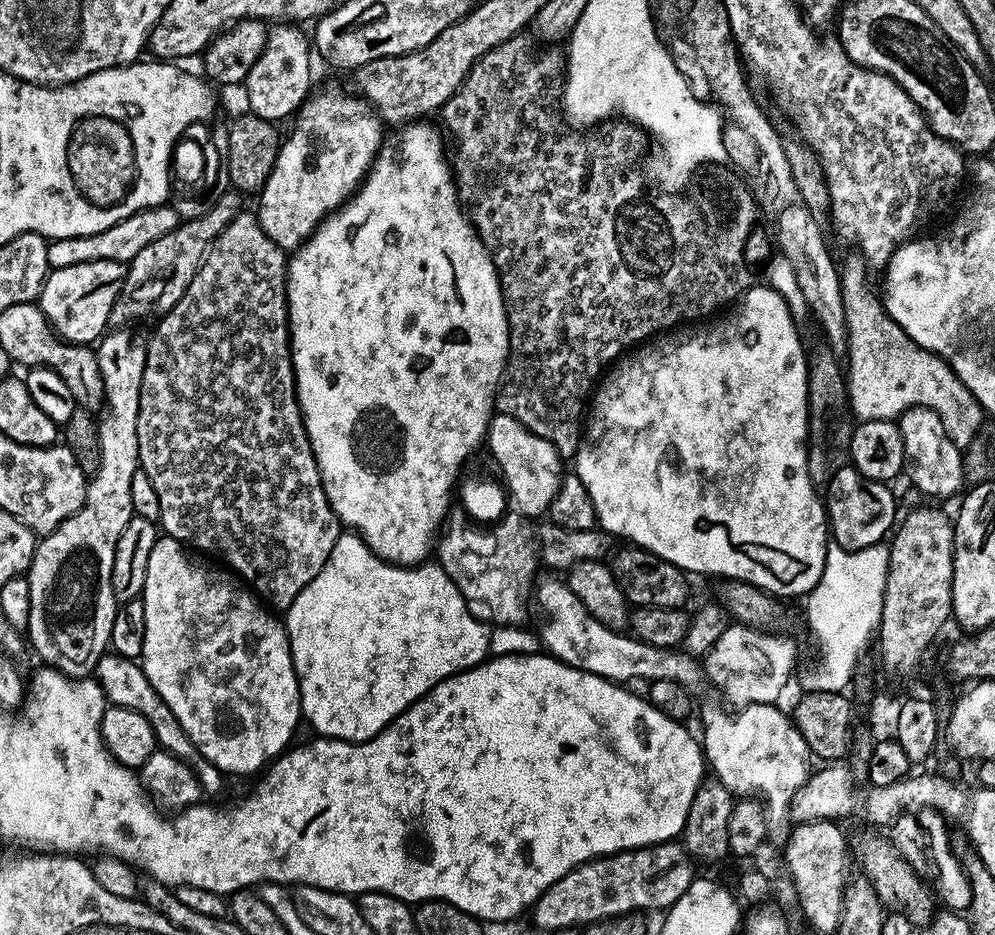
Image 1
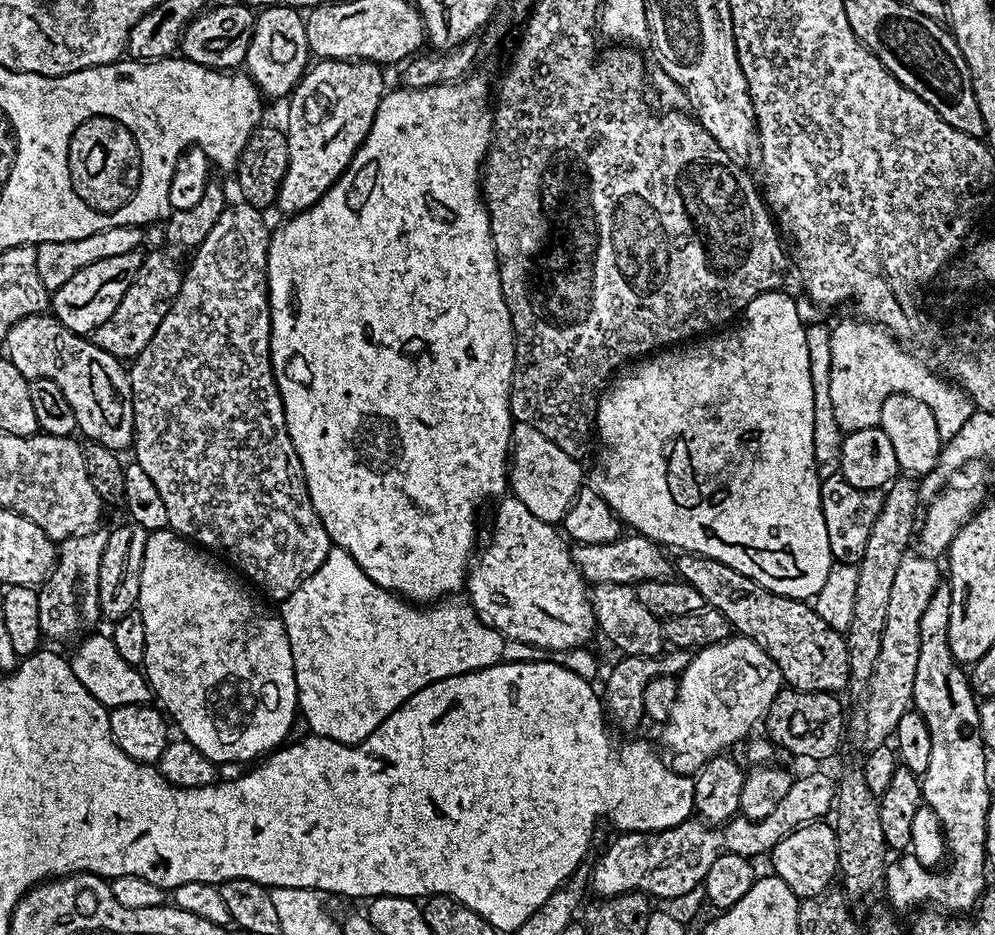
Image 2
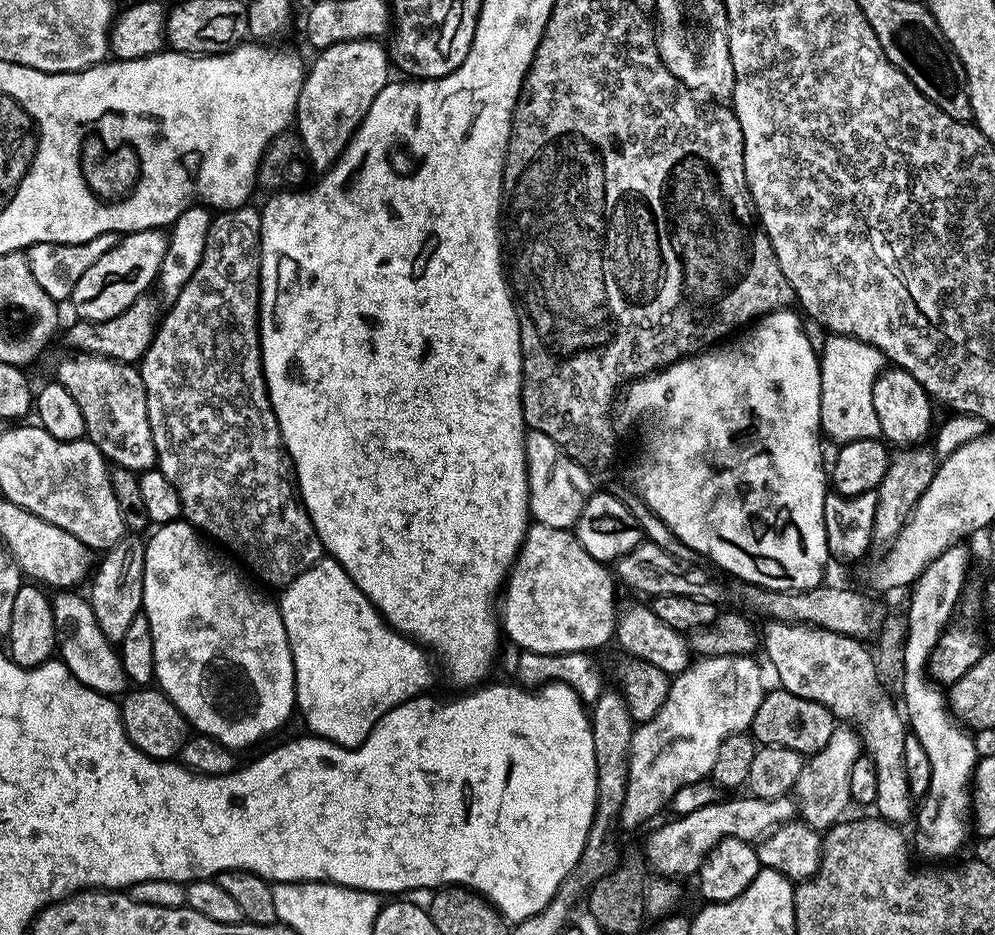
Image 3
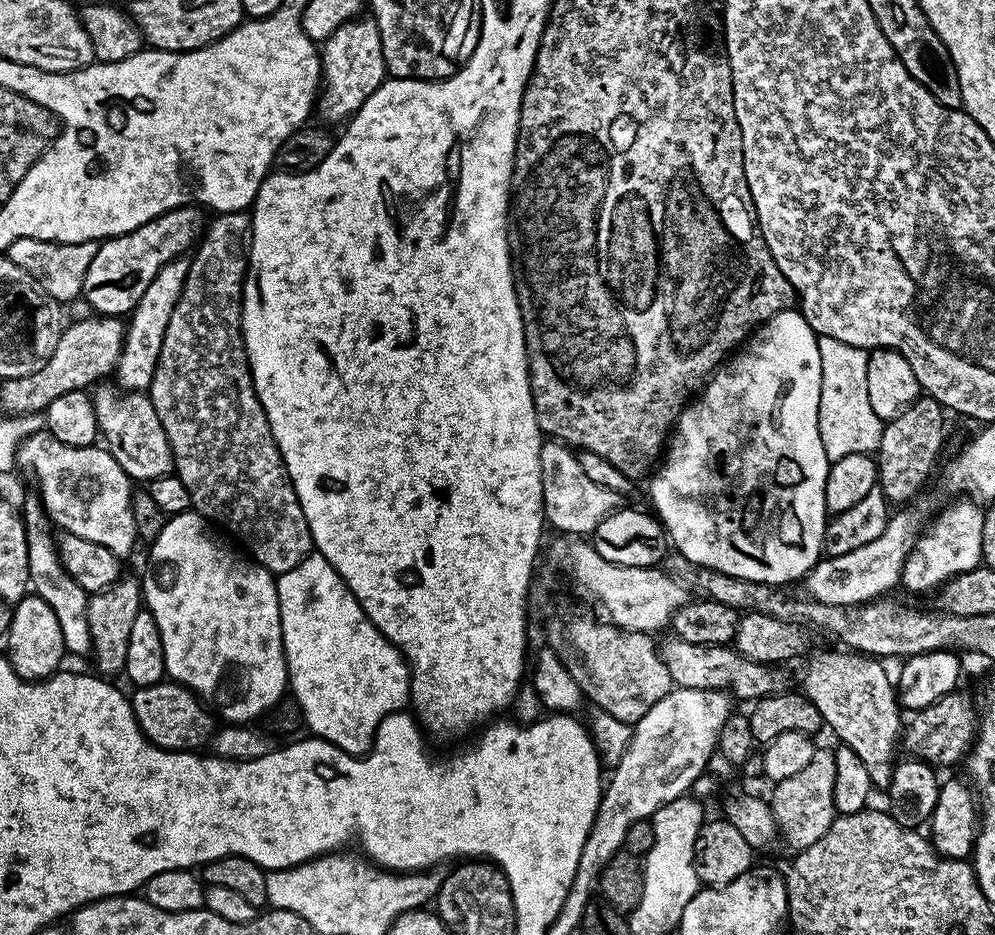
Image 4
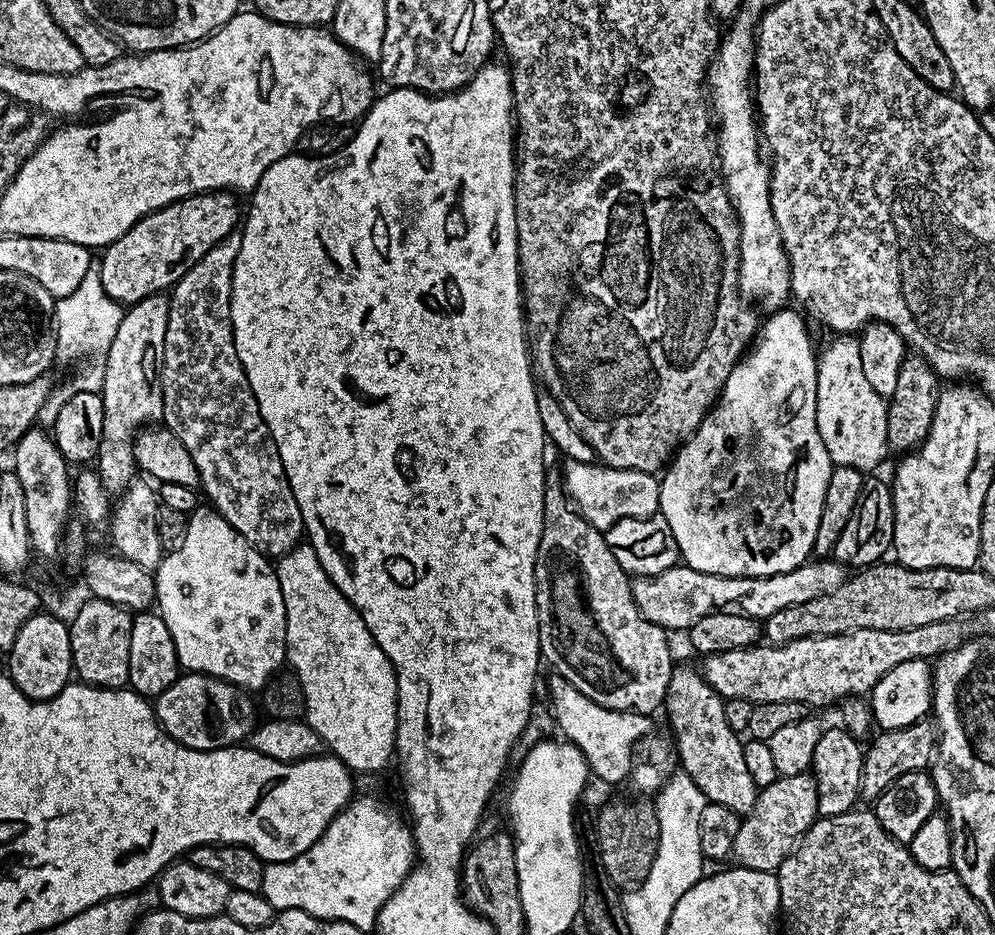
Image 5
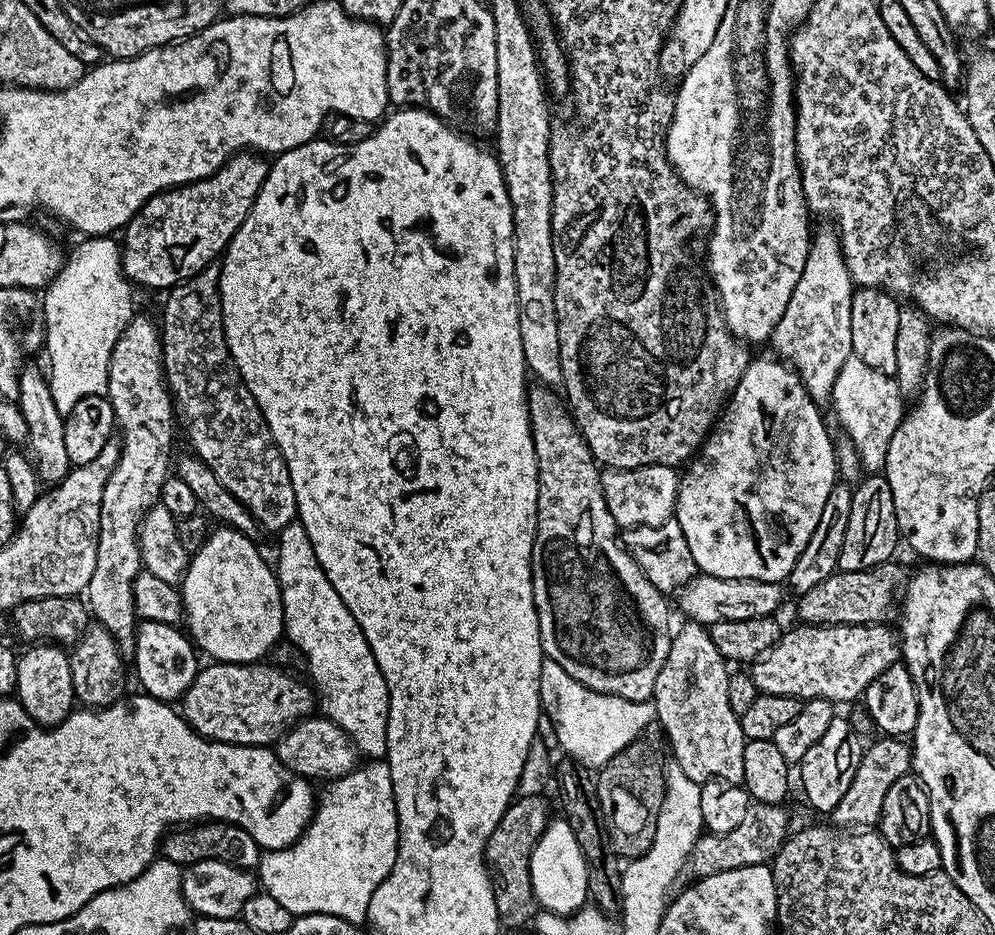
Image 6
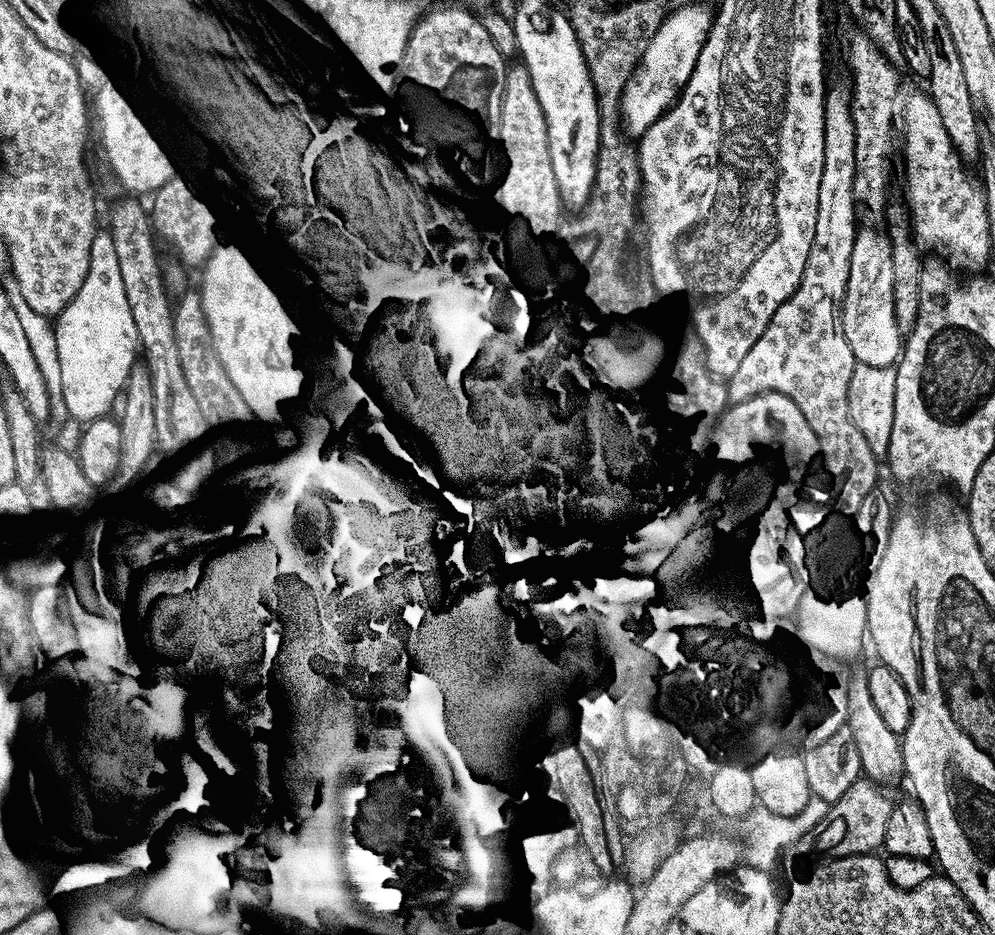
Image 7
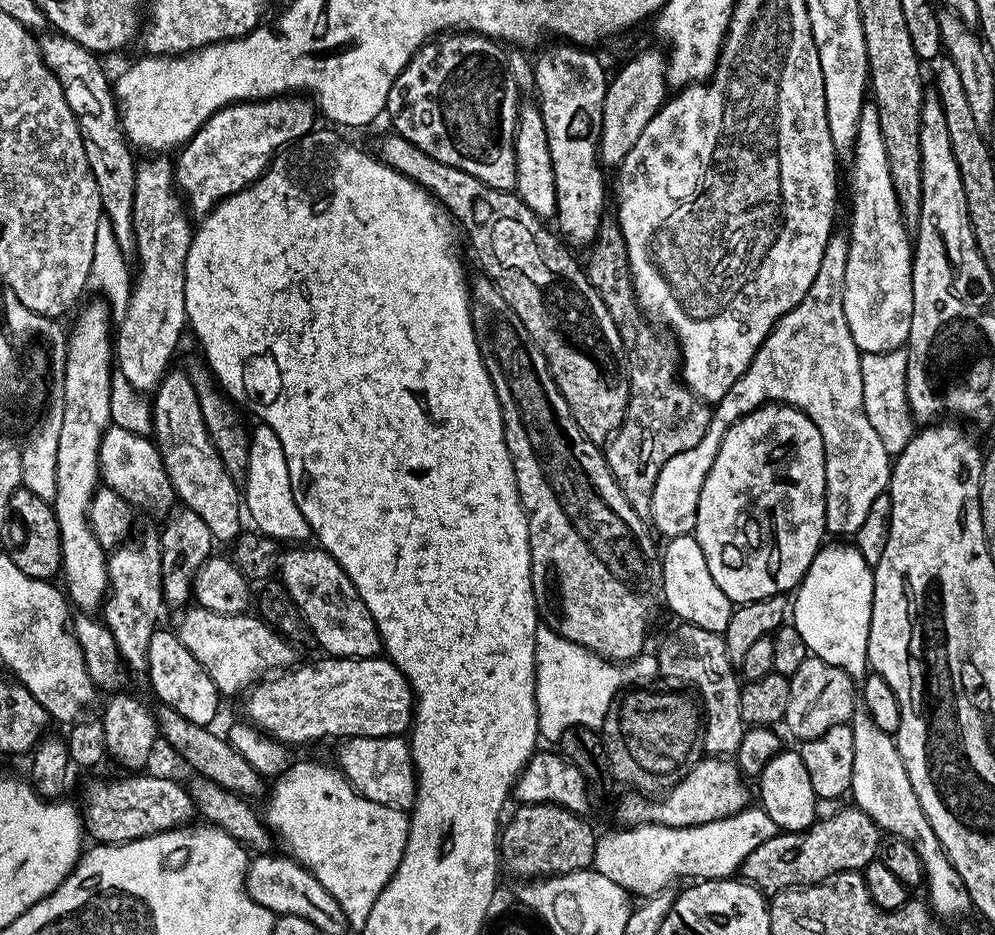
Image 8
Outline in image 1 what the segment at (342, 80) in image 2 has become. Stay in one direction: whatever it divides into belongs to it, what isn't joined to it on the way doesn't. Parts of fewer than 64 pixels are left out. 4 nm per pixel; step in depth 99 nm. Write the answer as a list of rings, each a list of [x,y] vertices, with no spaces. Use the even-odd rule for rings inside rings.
[[[332,88],[321,96],[309,95],[295,113],[296,126],[281,143],[274,170],[258,193],[262,230],[282,249],[301,248],[317,226],[352,197],[376,160],[382,121],[367,100],[349,92]]]

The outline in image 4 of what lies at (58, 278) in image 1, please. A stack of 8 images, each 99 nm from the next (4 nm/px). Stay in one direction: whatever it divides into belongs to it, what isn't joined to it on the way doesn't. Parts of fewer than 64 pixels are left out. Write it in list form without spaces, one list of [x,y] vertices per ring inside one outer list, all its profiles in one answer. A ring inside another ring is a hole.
[[[196,206],[171,208],[132,232],[103,241],[98,254],[94,254],[94,262],[90,262],[90,270],[86,270],[82,300],[93,308],[93,313],[127,317],[138,298],[142,298],[146,286],[150,286],[154,274],[158,274],[166,262],[183,257],[184,251],[188,247],[189,251],[199,241],[206,227],[203,214]]]

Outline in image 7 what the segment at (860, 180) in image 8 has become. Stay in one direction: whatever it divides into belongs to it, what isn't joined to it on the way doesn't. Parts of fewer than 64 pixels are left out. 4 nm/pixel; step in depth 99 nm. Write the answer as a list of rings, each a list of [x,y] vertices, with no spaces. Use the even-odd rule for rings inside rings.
[[[861,227],[856,233],[854,254],[850,254],[850,278],[844,295],[844,333],[854,350],[857,361],[866,366],[893,367],[902,351],[902,329],[894,312],[894,262],[892,244],[883,231]]]

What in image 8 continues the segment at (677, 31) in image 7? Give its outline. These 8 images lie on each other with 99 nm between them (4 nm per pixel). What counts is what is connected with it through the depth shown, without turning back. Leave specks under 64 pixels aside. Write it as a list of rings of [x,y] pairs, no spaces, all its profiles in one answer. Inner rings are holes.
[[[663,51],[640,52],[633,60],[626,61],[617,70],[616,76],[614,72],[608,82],[602,114],[599,159],[605,165],[618,166],[626,158],[626,154],[634,150],[634,142],[642,138],[646,122],[650,122],[650,118],[654,118],[657,110],[664,105],[668,91],[666,56]]]

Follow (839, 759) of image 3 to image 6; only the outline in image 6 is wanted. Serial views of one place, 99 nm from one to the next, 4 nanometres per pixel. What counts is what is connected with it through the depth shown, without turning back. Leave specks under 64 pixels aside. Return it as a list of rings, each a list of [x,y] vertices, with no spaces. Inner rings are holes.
[[[753,803],[743,821],[730,833],[702,835],[691,852],[693,877],[703,878],[726,870],[738,870],[742,866],[768,864],[790,834],[790,813],[785,808],[779,804]]]

